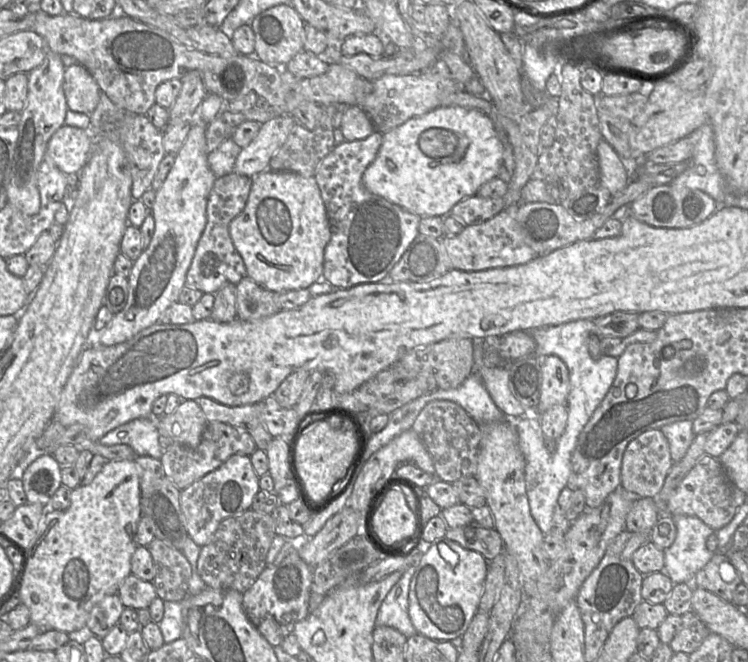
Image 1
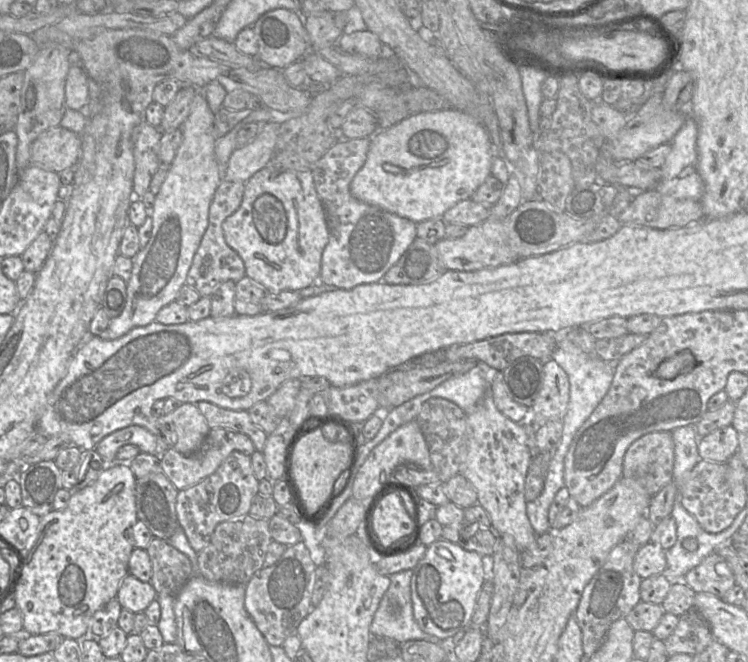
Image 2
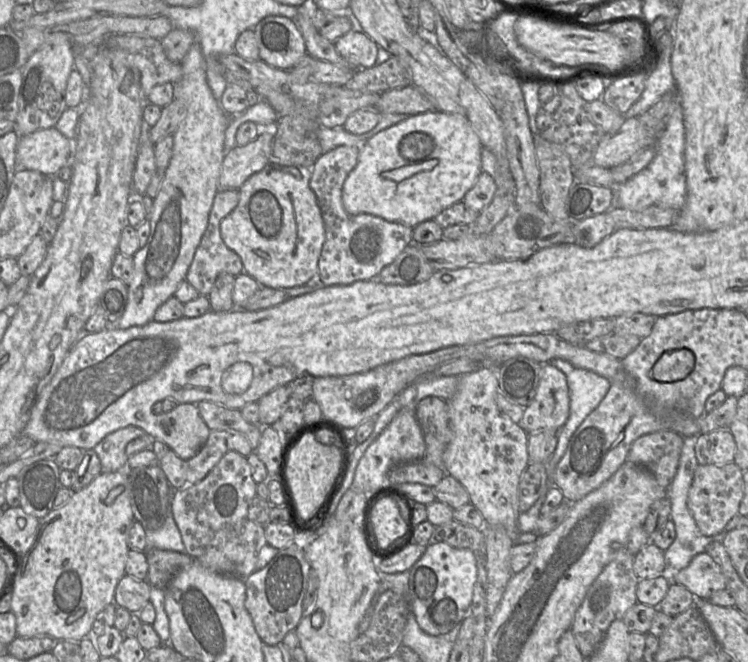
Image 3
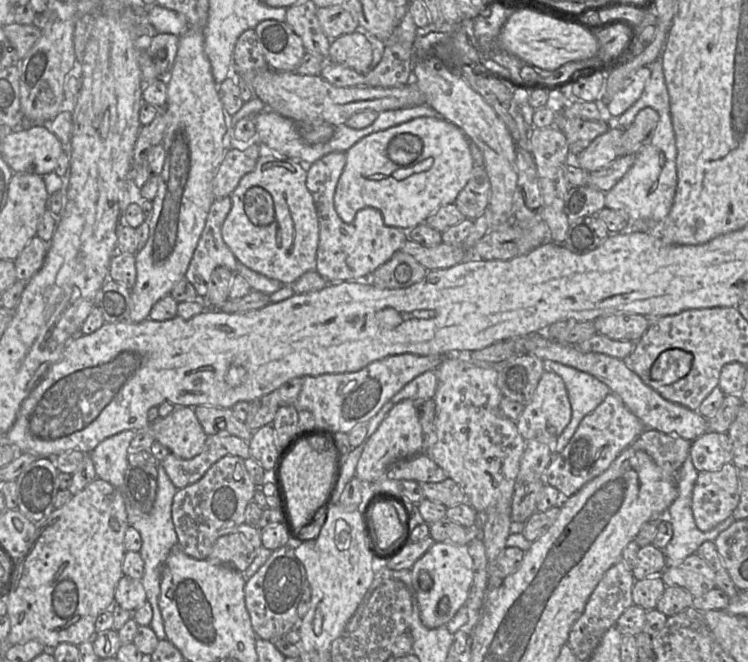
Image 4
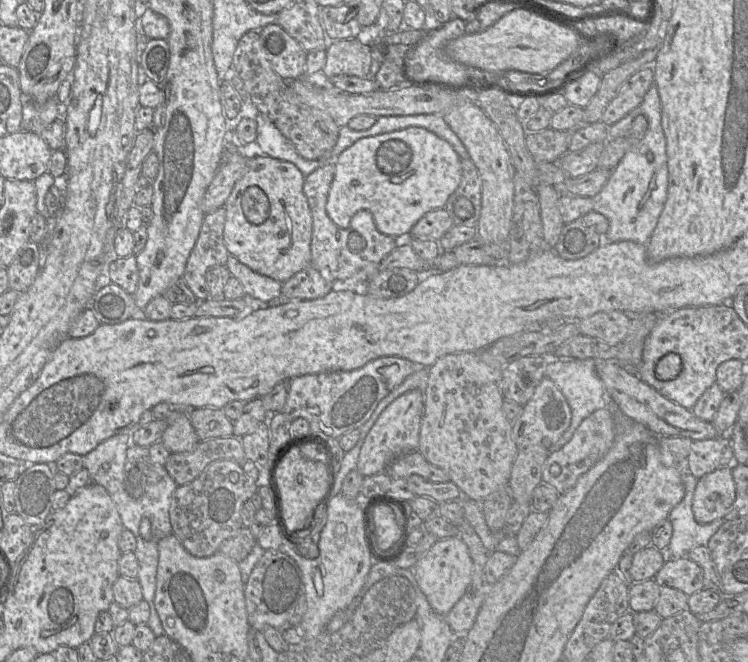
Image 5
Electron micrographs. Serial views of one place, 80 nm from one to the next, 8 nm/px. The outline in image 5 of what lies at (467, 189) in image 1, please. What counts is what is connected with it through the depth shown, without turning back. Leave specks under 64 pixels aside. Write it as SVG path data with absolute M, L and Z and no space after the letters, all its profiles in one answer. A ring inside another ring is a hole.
M408 127L402 130L393 131L381 135L361 138L356 141L351 147L343 151L335 162L335 175L331 184L328 199L326 203L326 212L329 218L340 228L349 228L350 220L358 211L367 210L373 218L375 225L382 234L398 237L409 234L412 227L428 212L438 208L443 208L449 196L457 189L461 180L461 166L459 155L455 152L452 146L444 139L438 137L436 134L421 128Z

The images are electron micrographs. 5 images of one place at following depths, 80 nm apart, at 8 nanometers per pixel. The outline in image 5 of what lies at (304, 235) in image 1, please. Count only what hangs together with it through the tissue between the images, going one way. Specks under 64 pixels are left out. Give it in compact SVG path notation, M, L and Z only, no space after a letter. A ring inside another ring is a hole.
M267 155L254 156L247 161L246 171L236 182L224 207L226 220L223 239L230 255L261 275L281 283L311 265L312 214L303 191L305 177L291 162Z

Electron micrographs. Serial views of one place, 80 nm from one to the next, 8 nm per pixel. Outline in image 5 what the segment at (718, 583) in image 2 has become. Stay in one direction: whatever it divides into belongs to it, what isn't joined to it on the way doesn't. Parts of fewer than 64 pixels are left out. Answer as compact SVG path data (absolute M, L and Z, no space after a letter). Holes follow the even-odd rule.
M687 556L665 562L654 579L661 587L676 588L688 596L705 589L703 569Z

